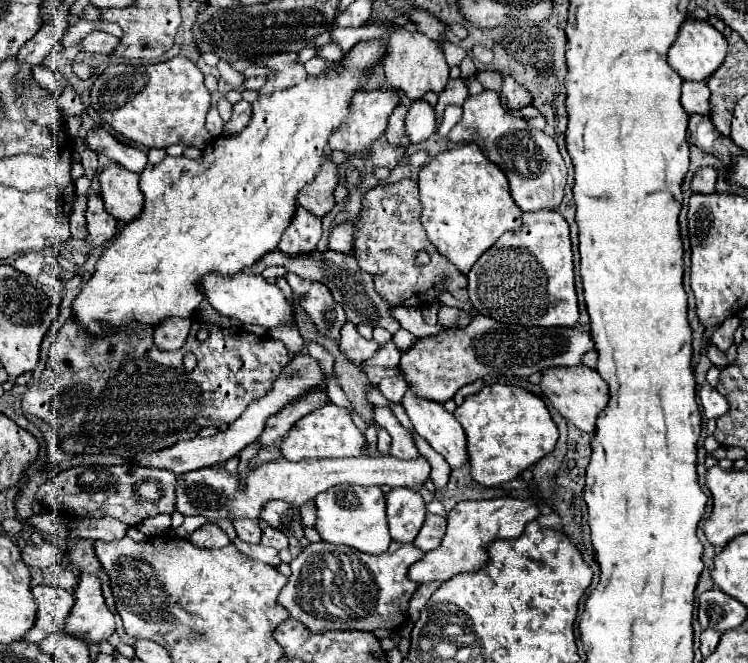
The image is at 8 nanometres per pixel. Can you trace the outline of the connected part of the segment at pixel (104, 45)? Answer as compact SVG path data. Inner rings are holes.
M90 32L88 36L84 36L78 46L82 52L86 54L112 54L114 46L118 44L118 38L114 38L112 34L106 32Z

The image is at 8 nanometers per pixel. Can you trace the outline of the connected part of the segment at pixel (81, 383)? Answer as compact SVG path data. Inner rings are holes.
M72 318L58 330L56 334L56 340L50 348L50 356L48 356L48 362L46 362L46 370L42 374L42 378L32 384L24 396L22 396L22 410L24 414L30 414L30 416L36 416L38 420L46 422L60 438L62 442L62 450L68 454L120 454L120 456L134 456L134 454L140 454L140 452L158 452L158 450L164 450L164 448L170 448L172 444L180 442L180 440L192 440L198 436L200 428L204 426L222 426L222 424L230 424L234 422L242 410L246 410L246 406L254 400L258 400L262 394L266 394L266 390L270 390L274 378L280 374L280 370L286 366L286 362L290 362L290 354L284 346L284 342L280 340L274 340L270 336L256 336L252 332L246 332L242 328L220 328L220 326L212 326L212 324L204 324L204 322L194 322L192 324L192 330L190 330L190 338L188 338L188 344L178 350L178 352L160 352L154 342L152 342L152 328L150 326L138 326L138 324L130 324L130 326L122 326L118 330L106 330L106 338L90 338L82 326L78 326L76 322L72 322ZM200 328L206 328L208 330L208 338L204 342L200 342L196 338L198 330ZM186 352L192 352L198 360L198 366L192 370L192 372L186 372L184 370L184 364L182 364L182 356Z

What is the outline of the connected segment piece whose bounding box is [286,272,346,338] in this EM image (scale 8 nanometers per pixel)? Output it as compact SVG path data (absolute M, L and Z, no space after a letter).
M292 272L286 274L288 284L292 286L294 296L298 296L302 308L310 314L316 328L322 334L328 334L332 338L340 338L340 328L346 324L346 314L338 302L334 302L330 290L312 280L304 280Z

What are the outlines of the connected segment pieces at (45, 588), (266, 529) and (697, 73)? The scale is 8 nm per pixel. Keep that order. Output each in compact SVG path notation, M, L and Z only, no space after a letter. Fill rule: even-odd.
M40 584L32 588L32 594L38 604L38 616L30 634L26 634L26 642L40 644L46 636L64 628L64 622L74 606L74 596L60 586Z
M260 520L260 528L262 528L262 542L264 546L272 546L276 550L284 550L288 548L288 538L286 534L282 534L278 528L272 528L268 522Z
M688 18L680 28L678 38L668 50L668 64L682 80L706 82L714 74L714 70L722 66L726 58L726 50L728 50L728 42L716 28L712 28L708 22L698 22Z

